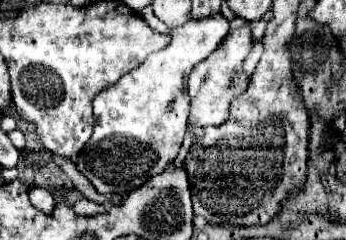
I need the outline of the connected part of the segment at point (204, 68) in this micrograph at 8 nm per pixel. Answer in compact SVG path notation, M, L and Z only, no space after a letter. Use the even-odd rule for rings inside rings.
M242 25L238 29L232 29L228 37L222 41L222 45L202 63L194 67L194 71L188 77L188 95L190 95L190 117L188 127L194 135L194 143L202 139L206 125L222 125L228 121L230 113L230 101L238 97L238 93L246 91L246 85L250 83L250 75L244 71L244 59L254 49L254 37L252 27Z

